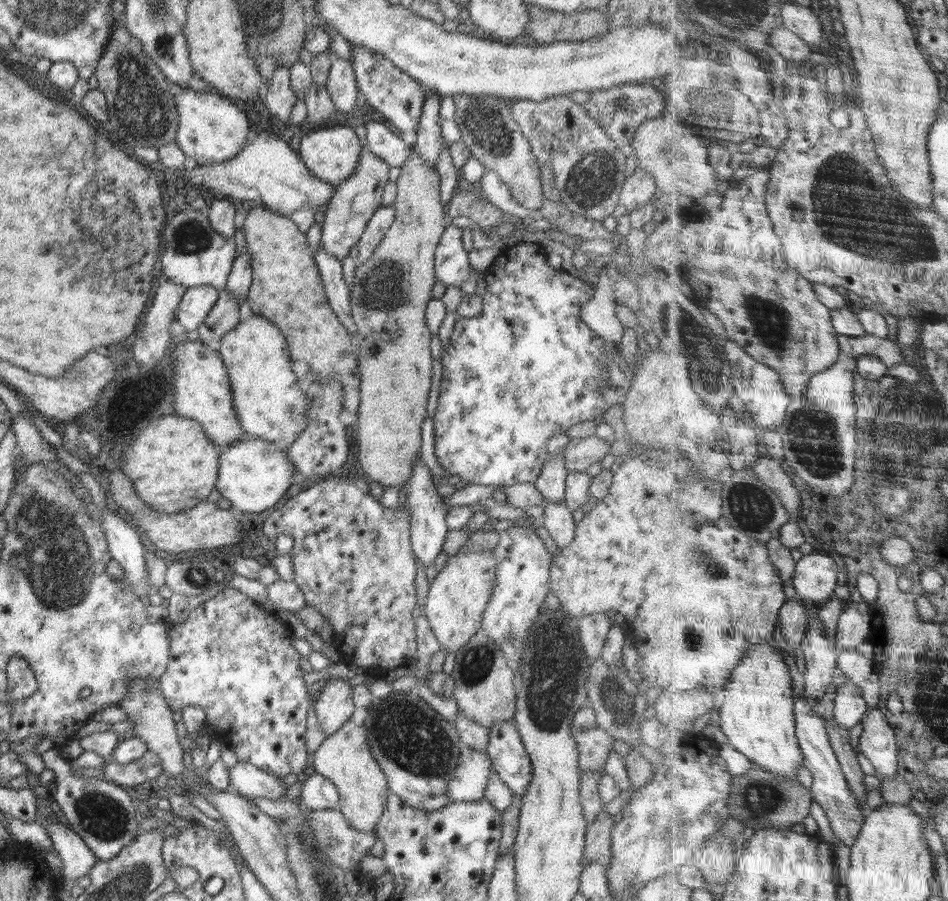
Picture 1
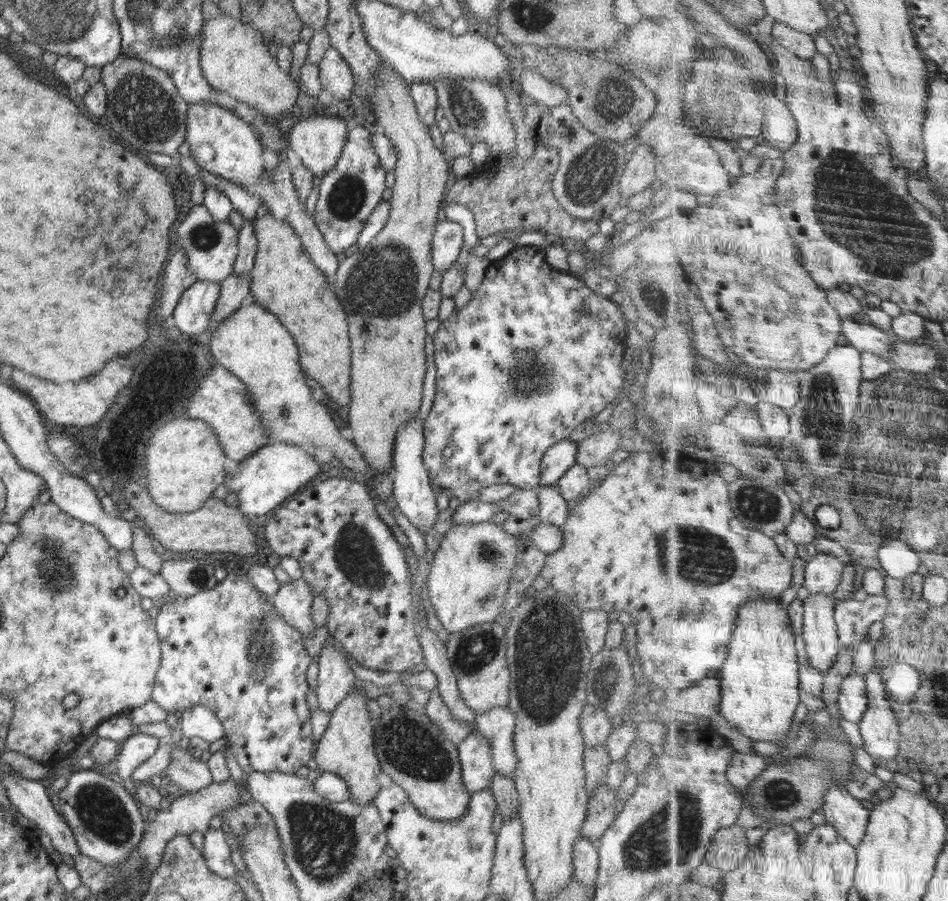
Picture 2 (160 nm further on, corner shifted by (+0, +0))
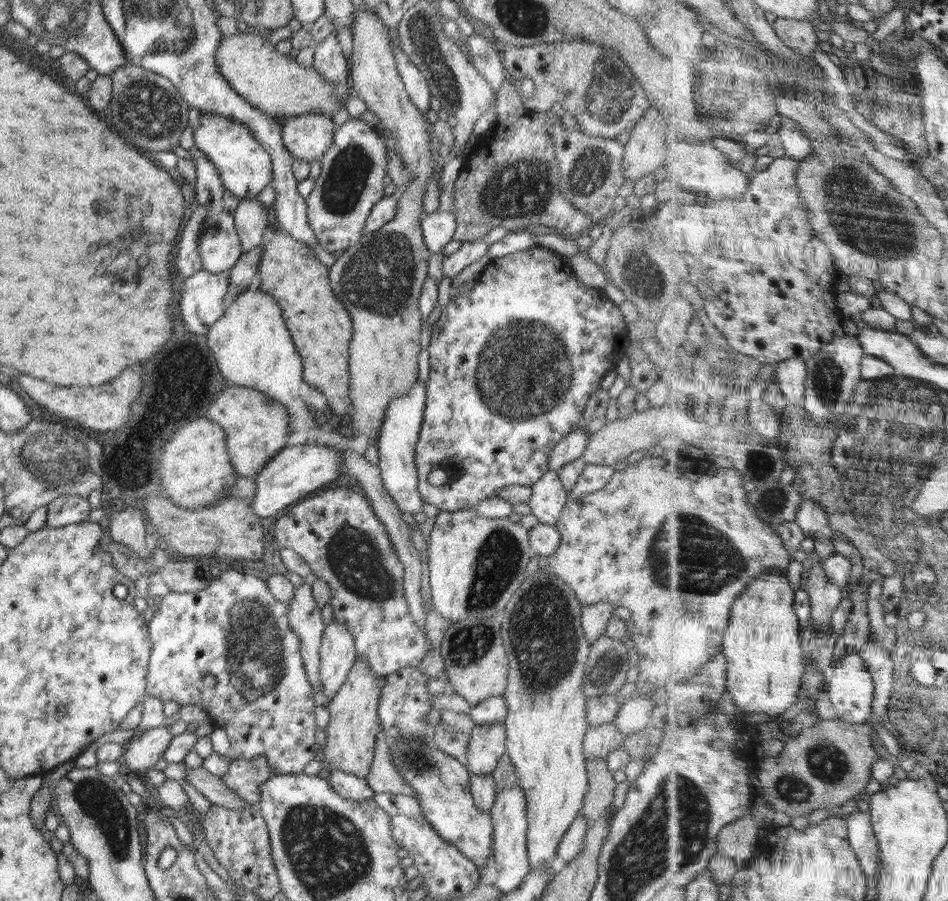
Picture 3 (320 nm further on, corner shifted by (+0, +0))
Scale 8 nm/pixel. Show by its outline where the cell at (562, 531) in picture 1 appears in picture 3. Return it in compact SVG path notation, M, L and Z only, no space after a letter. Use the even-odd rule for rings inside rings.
M548 470L531 486L527 503L540 523L555 525L568 498L557 473Z

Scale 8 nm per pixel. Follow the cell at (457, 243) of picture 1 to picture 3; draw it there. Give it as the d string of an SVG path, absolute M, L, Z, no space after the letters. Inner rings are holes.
M441 212L424 213L421 218L421 229L424 244L431 254L442 254L445 246L454 240L456 230L455 213Z

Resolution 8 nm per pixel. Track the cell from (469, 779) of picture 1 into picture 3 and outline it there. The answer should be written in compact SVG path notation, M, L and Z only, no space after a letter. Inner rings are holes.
M475 724L466 748L470 776L488 776L505 754L503 724Z

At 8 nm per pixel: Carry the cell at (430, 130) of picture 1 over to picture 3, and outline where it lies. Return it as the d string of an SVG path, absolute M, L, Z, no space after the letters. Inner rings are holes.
M400 48L391 50L395 63L410 100L419 108L422 114L426 114L430 107L431 92L424 75L414 66L406 54Z

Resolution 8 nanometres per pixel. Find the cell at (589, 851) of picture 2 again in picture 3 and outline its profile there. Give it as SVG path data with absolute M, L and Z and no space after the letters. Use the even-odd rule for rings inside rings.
M582 812L578 813L577 817L570 823L570 826L559 840L556 849L558 858L552 865L552 870L555 874L561 872L566 864L576 860L576 856L581 851L585 832L589 825L590 823L582 816Z

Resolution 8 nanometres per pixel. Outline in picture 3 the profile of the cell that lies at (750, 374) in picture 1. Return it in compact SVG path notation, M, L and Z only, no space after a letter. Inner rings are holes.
M793 358L778 365L776 376L780 390L784 392L789 404L802 406L806 401L809 366L803 358Z

